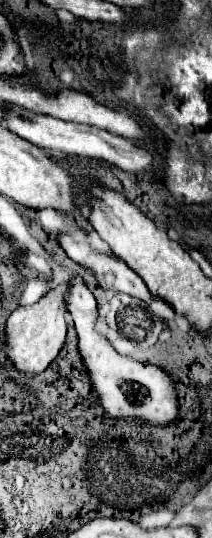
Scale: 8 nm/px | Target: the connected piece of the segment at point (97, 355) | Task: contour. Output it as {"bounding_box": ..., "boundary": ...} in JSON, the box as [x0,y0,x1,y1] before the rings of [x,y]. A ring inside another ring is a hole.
{"bounding_box":[66,277,178,425],"boundary":[[[70,277],[68,285],[70,291],[66,293],[66,309],[74,319],[78,339],[80,339],[80,355],[84,359],[84,365],[92,377],[94,389],[106,413],[112,417],[138,417],[144,419],[146,423],[150,421],[150,425],[172,423],[178,415],[178,399],[174,393],[172,379],[154,365],[144,365],[116,353],[116,349],[106,341],[106,337],[102,337],[96,331],[98,303],[92,291],[86,287],[86,283],[80,277]]]}

